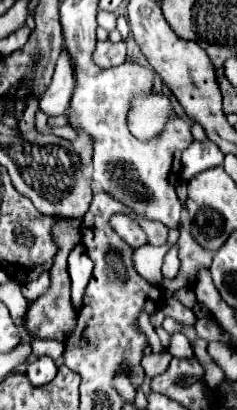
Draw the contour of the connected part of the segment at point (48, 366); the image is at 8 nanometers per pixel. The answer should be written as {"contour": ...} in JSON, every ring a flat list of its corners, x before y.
{"contour":[[38,357,36,361,32,361,30,365,28,365,28,369,26,369,26,375,28,375,28,379,32,381,32,385,44,385,44,383,48,383,48,381,52,381,54,377,56,377,56,371,58,371,58,367,56,367,56,363,54,363,54,359,52,357]]}

